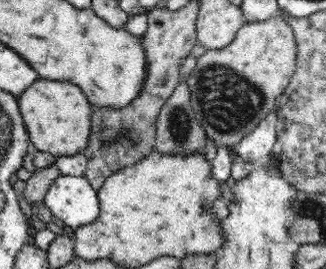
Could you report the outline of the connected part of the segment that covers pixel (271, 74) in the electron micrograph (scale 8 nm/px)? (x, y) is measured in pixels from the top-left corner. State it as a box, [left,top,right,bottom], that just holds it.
[184,18,296,146]

